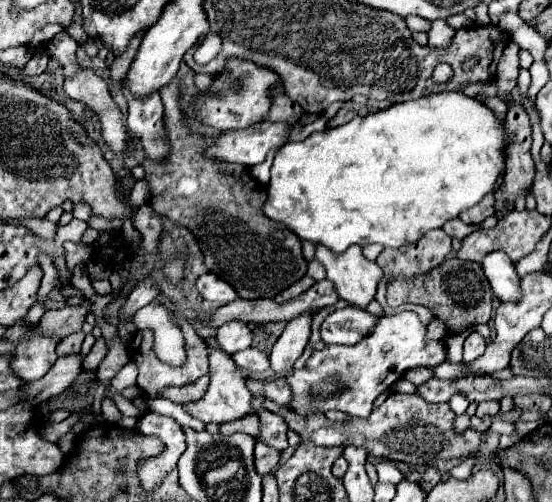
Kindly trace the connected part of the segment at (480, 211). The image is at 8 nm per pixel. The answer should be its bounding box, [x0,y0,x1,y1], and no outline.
[459,192,495,224]

